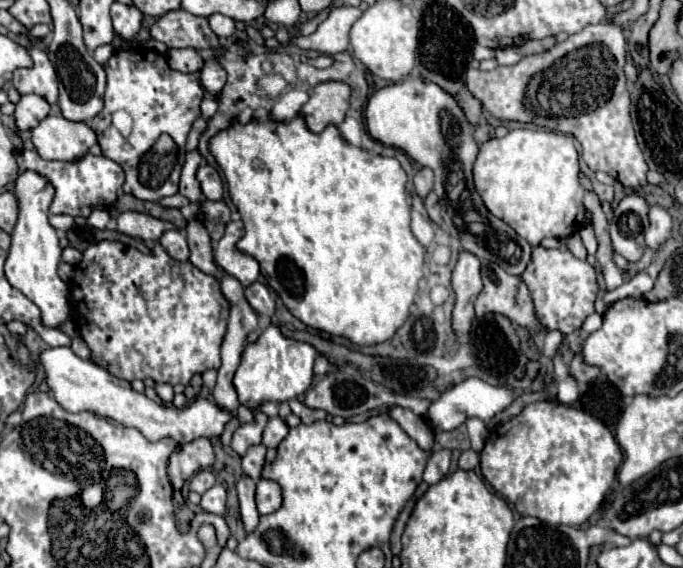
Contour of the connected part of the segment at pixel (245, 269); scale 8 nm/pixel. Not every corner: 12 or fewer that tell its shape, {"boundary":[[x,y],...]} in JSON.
{"boundary":[[230,221],[214,259],[244,287],[258,279],[260,265],[236,249],[242,221]]}

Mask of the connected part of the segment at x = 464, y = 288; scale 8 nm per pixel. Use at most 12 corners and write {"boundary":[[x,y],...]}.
{"boundary":[[460,251],[452,273],[452,325],[466,341],[482,291],[480,259]]}

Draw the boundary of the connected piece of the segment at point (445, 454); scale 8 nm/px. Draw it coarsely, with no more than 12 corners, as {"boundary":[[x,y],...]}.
{"boundary":[[434,451],[424,469],[428,485],[438,483],[450,471],[452,453]]}

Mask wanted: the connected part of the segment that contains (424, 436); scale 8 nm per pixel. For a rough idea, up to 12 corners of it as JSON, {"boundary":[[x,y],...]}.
{"boundary":[[390,407],[410,439],[430,455],[434,431],[424,417],[404,407]]}

